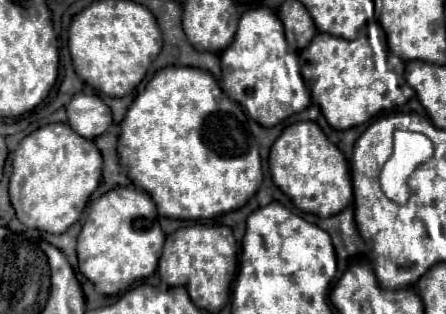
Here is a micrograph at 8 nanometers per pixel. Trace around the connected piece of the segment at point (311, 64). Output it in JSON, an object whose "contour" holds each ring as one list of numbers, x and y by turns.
{"contour":[[378,17,362,33,354,41,318,33,314,41,298,53,300,71,312,91,312,99,320,105,324,117,334,129,362,125,380,111,400,107,414,97,414,89,410,89,404,79,404,61,388,51,386,31]]}

